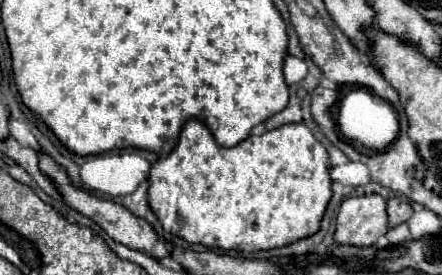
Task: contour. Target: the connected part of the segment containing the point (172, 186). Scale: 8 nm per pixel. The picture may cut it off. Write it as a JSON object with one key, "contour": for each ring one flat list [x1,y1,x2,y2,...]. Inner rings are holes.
{"contour":[[189,120,179,136,179,142,175,146,175,150,167,156,157,160,151,166,151,174,149,174,149,206,155,212,155,216,159,218,161,226,165,228,165,232,179,236,183,240,187,240,189,244,203,244,207,248,221,248,221,250,241,250,241,252,255,252,255,250,271,250,271,248,279,248,285,244,291,244,295,240,313,236,319,228,321,228,321,218,325,214,325,208,331,200,333,192,331,192,331,176,329,176,329,154,325,150,325,146,311,134,311,130,305,124,289,124,289,126,281,126,275,130,267,130,261,136,249,136,243,142,239,142,233,148,221,148,213,134,209,132,209,128,199,122,199,120]]}

